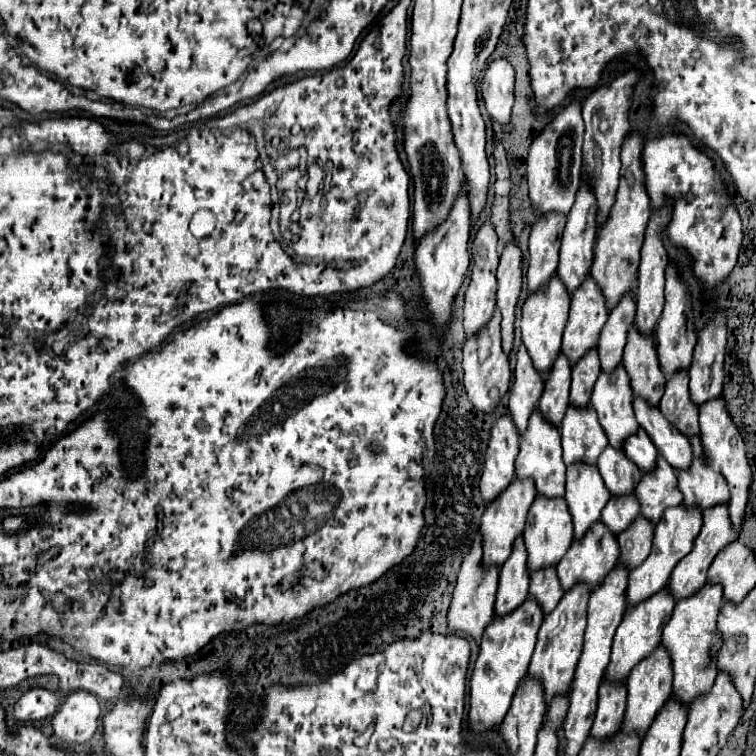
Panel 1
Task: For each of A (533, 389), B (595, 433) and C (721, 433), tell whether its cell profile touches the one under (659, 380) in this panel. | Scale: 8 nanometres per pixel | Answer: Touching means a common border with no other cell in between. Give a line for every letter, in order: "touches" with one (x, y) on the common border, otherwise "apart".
A: apart
B: apart
C: apart

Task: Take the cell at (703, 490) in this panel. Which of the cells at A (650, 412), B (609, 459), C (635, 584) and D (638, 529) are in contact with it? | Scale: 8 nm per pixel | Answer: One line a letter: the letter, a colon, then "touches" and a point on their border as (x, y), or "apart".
A: touches (691, 455)
B: apart
C: touches (692, 507)
D: apart

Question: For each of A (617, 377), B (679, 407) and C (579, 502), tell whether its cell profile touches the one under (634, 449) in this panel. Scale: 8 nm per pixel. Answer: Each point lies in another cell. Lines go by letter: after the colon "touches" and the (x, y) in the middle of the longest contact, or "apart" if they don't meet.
A: touches (627, 438)
B: apart
C: apart

